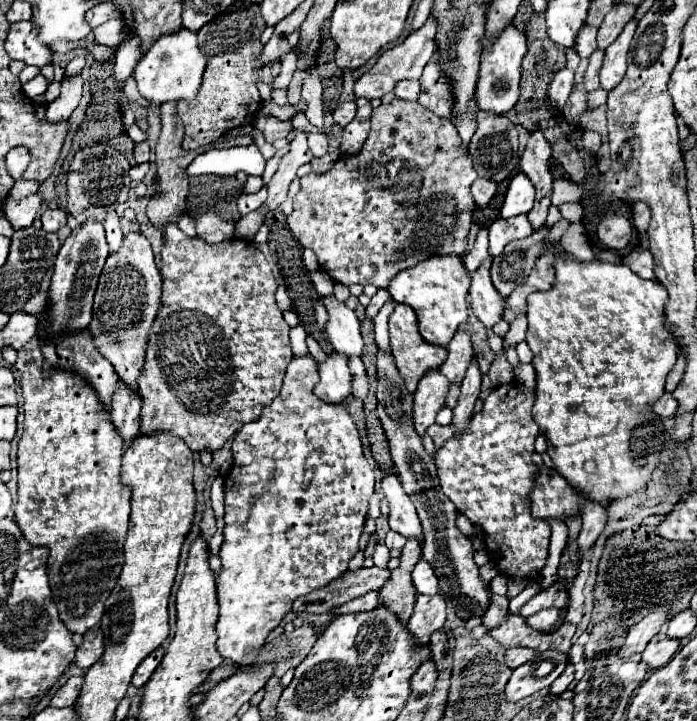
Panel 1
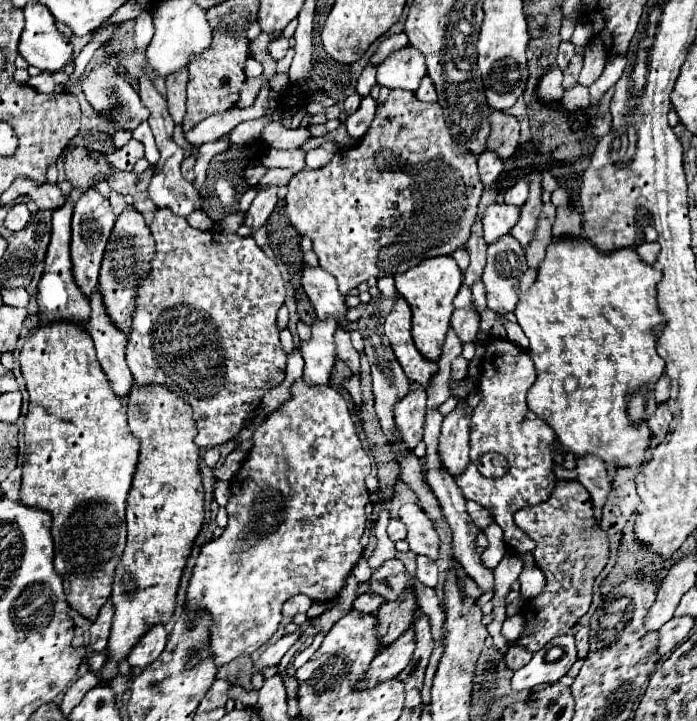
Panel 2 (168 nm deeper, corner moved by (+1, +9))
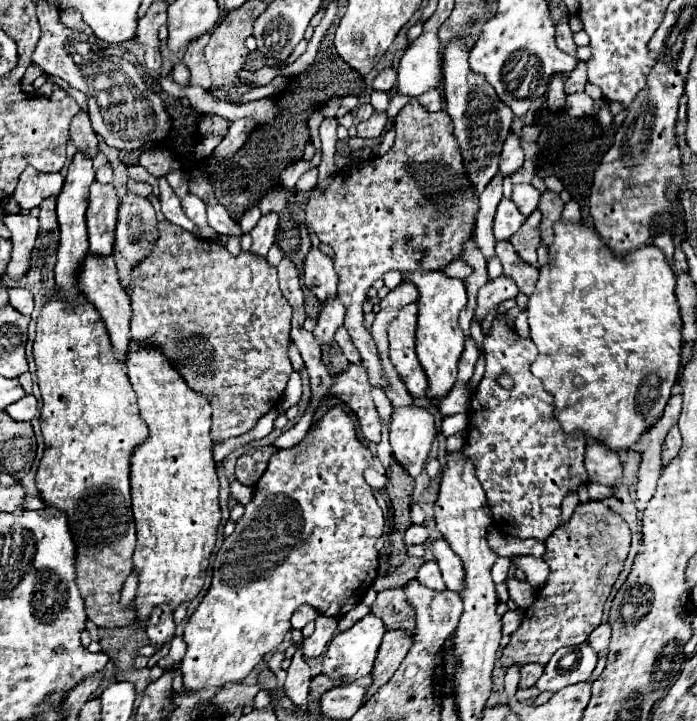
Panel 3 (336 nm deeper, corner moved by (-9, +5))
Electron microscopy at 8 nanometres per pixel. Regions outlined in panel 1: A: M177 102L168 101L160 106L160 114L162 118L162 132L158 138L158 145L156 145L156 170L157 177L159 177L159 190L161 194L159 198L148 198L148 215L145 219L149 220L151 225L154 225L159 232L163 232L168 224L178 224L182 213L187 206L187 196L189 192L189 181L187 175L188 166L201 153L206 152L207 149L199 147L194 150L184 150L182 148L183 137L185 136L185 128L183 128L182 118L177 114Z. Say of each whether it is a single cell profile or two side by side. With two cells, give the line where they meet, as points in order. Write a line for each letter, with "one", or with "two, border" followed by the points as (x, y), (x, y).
A: one

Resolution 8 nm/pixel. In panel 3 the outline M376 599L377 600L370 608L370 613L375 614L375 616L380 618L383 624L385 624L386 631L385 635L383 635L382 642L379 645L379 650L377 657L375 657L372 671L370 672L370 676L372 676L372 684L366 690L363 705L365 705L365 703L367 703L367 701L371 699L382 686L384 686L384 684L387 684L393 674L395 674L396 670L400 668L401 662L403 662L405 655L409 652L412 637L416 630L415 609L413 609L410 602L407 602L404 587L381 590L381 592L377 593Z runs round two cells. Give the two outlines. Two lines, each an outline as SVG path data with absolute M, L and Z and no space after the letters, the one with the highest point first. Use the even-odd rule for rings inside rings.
M404 587L381 590L376 599L370 613L380 618L386 631L405 631L413 637L416 630L415 609L407 602Z
M385 631L375 663L373 664L370 676L372 676L372 684L366 690L366 696L363 699L363 705L367 703L377 691L387 684L400 668L401 662L409 652L412 643L412 637L405 631Z

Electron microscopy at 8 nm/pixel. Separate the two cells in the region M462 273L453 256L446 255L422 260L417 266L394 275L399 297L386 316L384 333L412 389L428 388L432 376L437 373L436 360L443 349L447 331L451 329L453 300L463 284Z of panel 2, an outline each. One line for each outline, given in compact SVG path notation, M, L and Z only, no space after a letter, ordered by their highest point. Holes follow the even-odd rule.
M437 256L422 260L417 266L412 266L407 271L394 275L395 289L400 297L407 300L412 311L411 334L417 350L427 360L438 360L447 337L447 331L451 329L450 320L454 312L453 300L462 286L462 270L460 270L453 256Z
M396 298L395 304L386 316L384 333L393 348L399 364L407 375L410 387L428 388L429 382L438 370L438 362L427 360L417 350L411 334L412 311L405 298Z

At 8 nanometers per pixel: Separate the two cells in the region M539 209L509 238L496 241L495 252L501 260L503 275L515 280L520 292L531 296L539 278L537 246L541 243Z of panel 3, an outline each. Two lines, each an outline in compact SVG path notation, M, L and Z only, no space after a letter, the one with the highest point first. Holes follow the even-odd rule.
M539 209L526 217L525 223L509 238L513 249L519 258L531 266L538 265L537 246L541 243L540 222L542 220Z
M509 240L496 241L495 252L501 260L503 275L515 280L520 292L531 296L539 278L538 266L531 266L521 260Z

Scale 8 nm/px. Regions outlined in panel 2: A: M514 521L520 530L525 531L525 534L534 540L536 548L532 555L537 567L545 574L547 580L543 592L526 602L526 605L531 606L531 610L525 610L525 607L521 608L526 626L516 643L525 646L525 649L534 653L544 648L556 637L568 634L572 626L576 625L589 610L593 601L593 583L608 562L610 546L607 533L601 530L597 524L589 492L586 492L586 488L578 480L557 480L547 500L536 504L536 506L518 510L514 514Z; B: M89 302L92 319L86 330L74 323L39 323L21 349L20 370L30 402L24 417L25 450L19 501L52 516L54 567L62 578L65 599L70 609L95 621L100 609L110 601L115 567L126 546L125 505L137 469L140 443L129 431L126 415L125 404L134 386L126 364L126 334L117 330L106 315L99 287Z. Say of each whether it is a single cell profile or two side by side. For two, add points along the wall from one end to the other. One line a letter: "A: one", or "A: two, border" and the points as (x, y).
A: one
B: two, border (86, 329), (93, 342), (100, 368), (112, 391), (124, 404)

